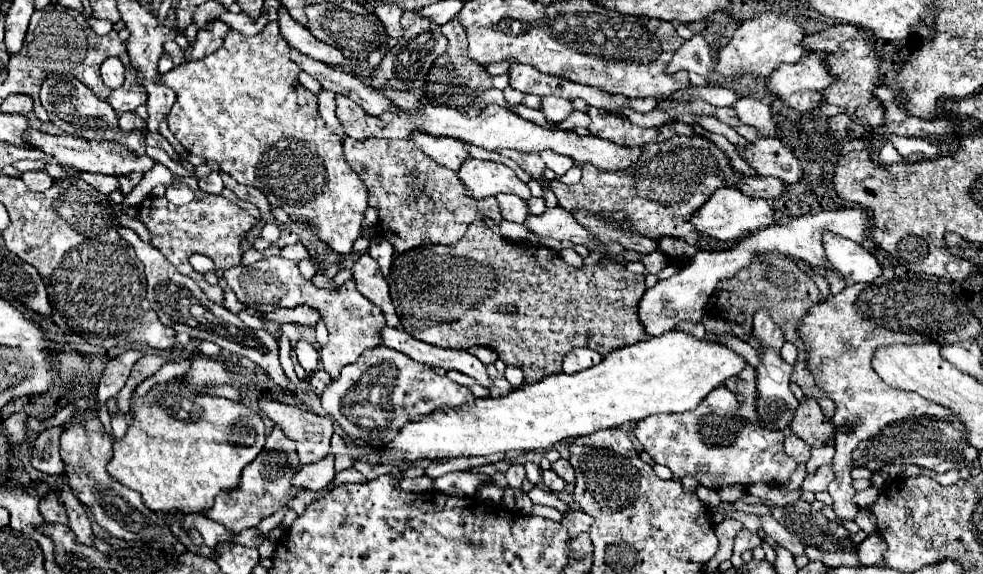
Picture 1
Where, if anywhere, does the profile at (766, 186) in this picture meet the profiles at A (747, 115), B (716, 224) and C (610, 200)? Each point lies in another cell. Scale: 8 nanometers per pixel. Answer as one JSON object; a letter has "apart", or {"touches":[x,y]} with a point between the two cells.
{"A":"apart","B":{"touches":[748,195]},"C":{"touches":[739,181]}}

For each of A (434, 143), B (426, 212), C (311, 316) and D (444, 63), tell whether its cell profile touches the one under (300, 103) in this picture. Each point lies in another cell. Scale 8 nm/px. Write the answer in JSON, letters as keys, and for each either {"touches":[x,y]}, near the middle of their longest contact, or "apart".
{"A":"apart","B":{"touches":[356,172]},"C":"apart","D":"apart"}

